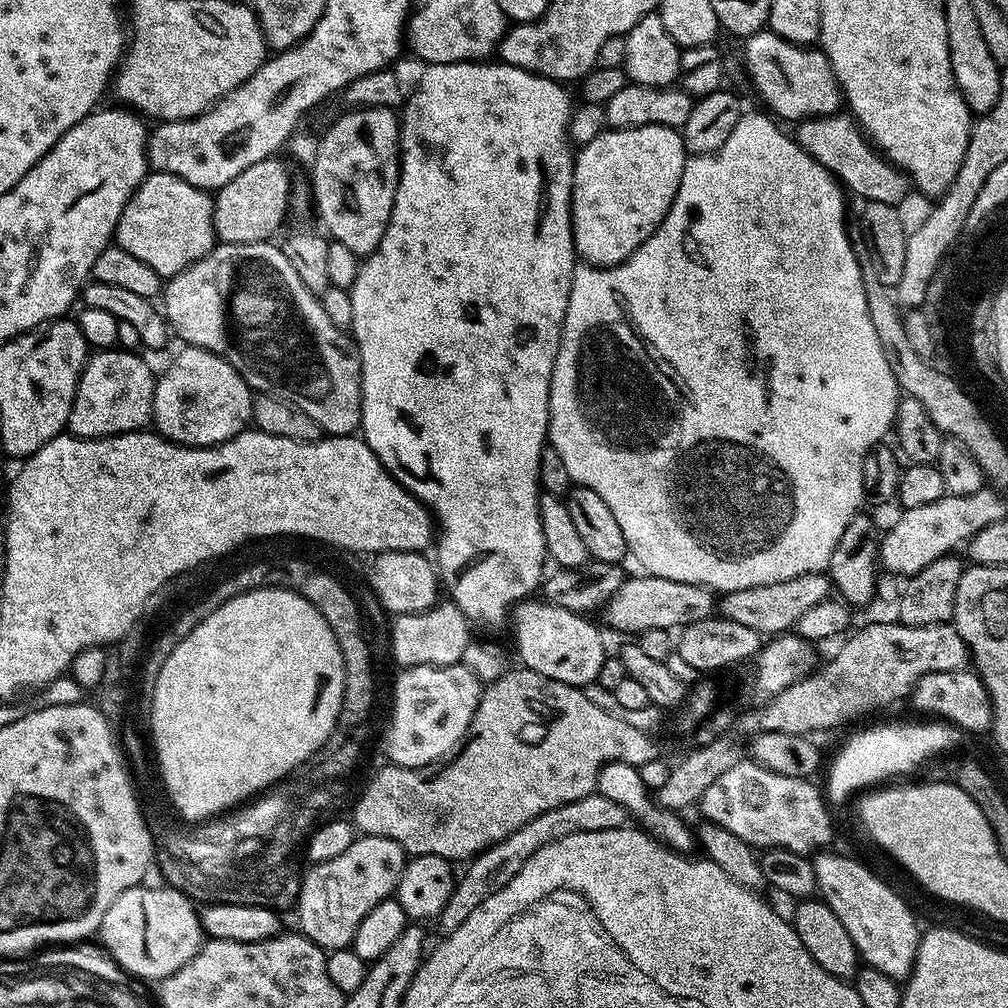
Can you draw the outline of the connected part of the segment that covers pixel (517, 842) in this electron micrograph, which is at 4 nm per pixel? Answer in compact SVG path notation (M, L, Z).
M598 794L578 798L578 802L566 802L566 806L554 806L554 810L538 814L538 818L530 818L530 822L526 822L526 826L518 826L510 838L502 838L502 842L467 861L465 868L468 869L456 876L456 885L452 888L446 906L442 906L440 911L438 925L441 933L458 930L458 926L462 926L462 922L466 922L466 918L470 918L470 914L474 914L474 910L478 910L478 906L490 898L490 894L498 894L498 890L502 890L502 886L506 886L506 882L510 882L510 878L514 878L514 874L518 874L518 870L522 870L522 866L526 866L526 862L530 862L538 850L542 850L542 846L550 846L550 842L558 842L570 834L614 830L625 827L625 824L624 808L618 806L618 802L610 802L610 798L602 798Z

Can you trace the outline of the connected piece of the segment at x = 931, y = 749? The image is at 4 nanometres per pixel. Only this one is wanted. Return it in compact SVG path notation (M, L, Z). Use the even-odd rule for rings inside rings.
M947 722L928 723L932 724L876 724L873 728L864 728L861 732L854 733L841 746L840 753L833 758L832 765L828 768L827 799L833 805L840 804L847 796L855 797L861 790L879 785L884 782L879 780L884 780L887 776L912 772L920 763L923 765L941 754L951 753L955 749L952 747L962 737L961 729Z

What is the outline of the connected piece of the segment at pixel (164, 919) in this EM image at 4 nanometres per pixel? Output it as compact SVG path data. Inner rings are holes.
M137 886L126 890L106 910L98 929L103 951L133 977L159 982L182 970L198 954L206 937L200 927L197 905L177 888L150 890ZM136 975L136 976L135 976Z

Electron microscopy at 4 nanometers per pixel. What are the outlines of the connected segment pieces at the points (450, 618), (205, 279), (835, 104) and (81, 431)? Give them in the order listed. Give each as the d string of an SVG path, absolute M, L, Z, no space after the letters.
M437 602L430 610L397 616L391 622L392 656L404 668L459 664L462 650L466 650L470 639L469 620L462 614L460 607L451 602Z
M272 242L262 244L217 243L211 252L207 252L202 259L171 277L163 285L162 311L164 318L168 322L169 329L175 335L177 332L184 339L185 345L193 348L205 348L226 358L226 362L230 362L230 366L234 366L234 370L238 370L238 374L242 374L248 387L257 393L268 392L280 400L287 400L289 404L310 414L310 418L314 418L314 422L318 422L320 429L329 436L353 435L360 426L360 349L356 347L355 339L347 331L339 329L338 326L334 326L334 322L330 322L326 310L322 310L319 295L308 289L302 282L302 278L298 278L298 270L294 270L294 266L290 266L290 258L286 258L283 247L276 245L275 248L274 245L275 243Z
M771 30L755 32L743 44L748 80L765 104L763 107L773 117L799 122L812 116L835 116L841 111L840 84L826 54L819 47L791 44Z
M96 350L80 372L74 406L70 410L67 431L83 440L138 432L152 424L152 403L157 377L152 368L132 350Z

